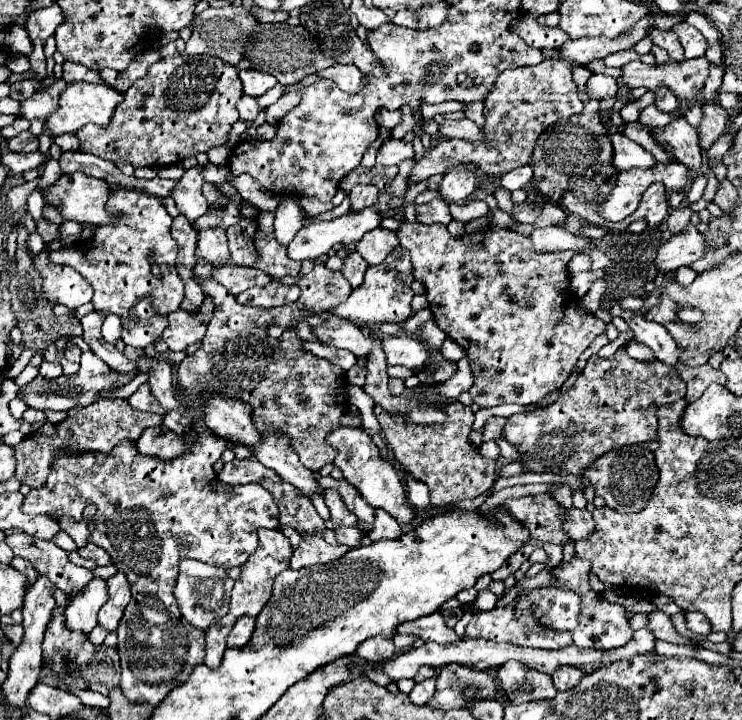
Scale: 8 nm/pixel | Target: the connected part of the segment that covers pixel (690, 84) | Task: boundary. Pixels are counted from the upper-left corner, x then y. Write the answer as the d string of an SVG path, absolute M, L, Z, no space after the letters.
M705 57L665 65L645 65L641 61L633 61L623 67L621 79L631 89L645 87L649 91L657 91L667 87L681 103L687 103L695 101L703 91L709 68L710 63Z

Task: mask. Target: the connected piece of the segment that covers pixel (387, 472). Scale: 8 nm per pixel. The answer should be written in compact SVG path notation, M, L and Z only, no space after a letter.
M341 425L341 427L333 429L329 433L329 437L325 437L325 441L331 443L331 447L337 451L337 457L335 457L333 465L337 469L341 469L343 477L363 495L363 499L371 507L385 509L399 523L407 523L407 521L413 519L413 507L407 503L405 489L403 489L403 483L401 483L397 471L393 469L389 459L381 457L379 447L371 441L371 437L363 429L353 429L353 427L343 427Z

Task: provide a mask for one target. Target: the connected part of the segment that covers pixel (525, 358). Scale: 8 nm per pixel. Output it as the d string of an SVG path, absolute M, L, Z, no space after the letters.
M403 223L397 235L401 247L405 247L411 255L415 279L425 285L425 295L435 323L469 355L471 369L475 373L475 385L469 389L469 393L479 407L503 403L531 405L549 397L553 391L561 389L579 355L593 343L597 335L605 331L605 323L595 315L577 313L579 299L569 287L567 273L567 263L575 251L535 253L529 237L521 237L509 229L497 227L485 227L483 231L455 239L441 223Z

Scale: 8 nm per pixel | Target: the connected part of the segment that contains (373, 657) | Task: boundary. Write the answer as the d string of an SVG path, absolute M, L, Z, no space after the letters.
M373 637L373 639L367 639L365 643L361 643L361 647L357 647L355 655L365 661L371 661L371 663L383 663L395 655L395 645L391 639Z

